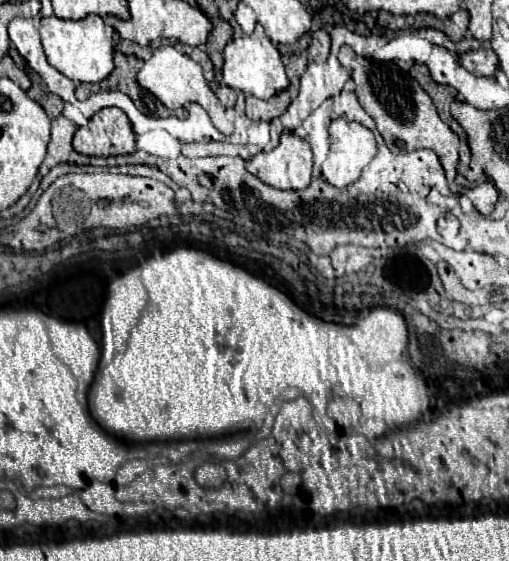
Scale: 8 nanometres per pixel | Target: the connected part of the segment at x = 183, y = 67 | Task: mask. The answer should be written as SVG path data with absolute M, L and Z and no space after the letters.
M164 46L164 48L156 48L152 52L152 58L144 62L144 66L138 72L138 84L148 90L150 94L154 94L166 108L176 110L188 102L198 102L210 116L212 124L218 128L218 132L222 132L224 136L230 136L234 126L232 122L226 118L226 108L222 106L222 102L216 98L216 94L208 88L204 76L202 76L202 68L188 58L186 54L180 54L178 50L174 50L174 46Z

